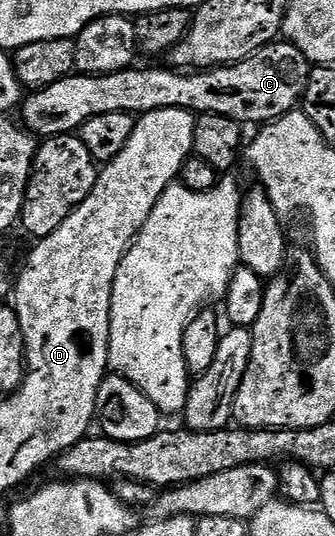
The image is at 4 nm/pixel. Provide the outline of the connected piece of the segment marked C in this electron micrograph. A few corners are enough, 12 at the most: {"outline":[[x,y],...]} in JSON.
{"outline":[[264,44],[221,68],[132,66],[32,91],[22,123],[69,136],[97,114],[180,108],[262,126],[313,66]]}

